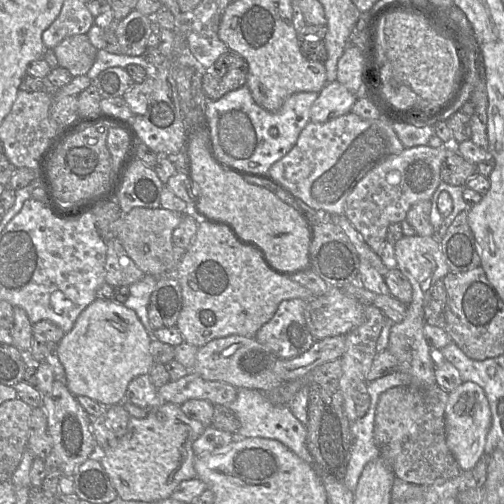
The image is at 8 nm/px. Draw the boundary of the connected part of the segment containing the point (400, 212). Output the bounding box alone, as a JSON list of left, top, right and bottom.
[344,145,457,256]

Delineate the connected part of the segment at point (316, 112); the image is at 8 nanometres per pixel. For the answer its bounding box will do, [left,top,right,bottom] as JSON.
[310,80,357,123]

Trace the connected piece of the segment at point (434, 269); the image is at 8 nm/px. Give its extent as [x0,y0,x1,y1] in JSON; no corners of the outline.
[394,234,449,316]

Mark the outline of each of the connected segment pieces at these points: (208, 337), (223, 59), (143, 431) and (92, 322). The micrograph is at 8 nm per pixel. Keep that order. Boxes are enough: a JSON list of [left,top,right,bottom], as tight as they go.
[[175,215,315,348],[201,50,247,101],[96,402,204,502],[58,298,154,408]]

